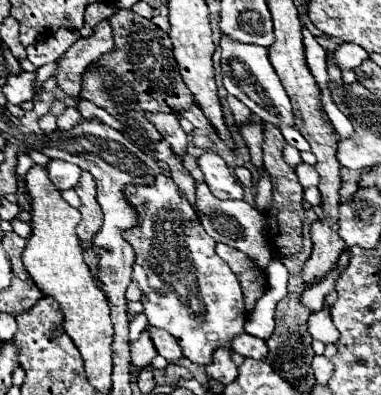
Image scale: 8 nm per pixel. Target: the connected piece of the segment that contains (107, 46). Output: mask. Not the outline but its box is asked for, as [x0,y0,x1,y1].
[56,20,114,98]

